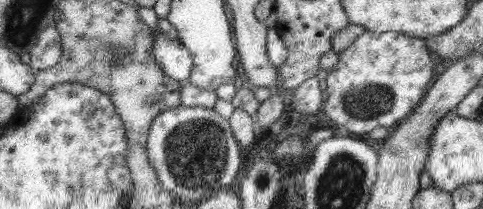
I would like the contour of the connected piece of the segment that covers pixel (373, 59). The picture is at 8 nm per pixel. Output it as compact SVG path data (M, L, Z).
M364 30L345 51L338 54L338 62L334 70L325 78L327 100L323 110L335 128L343 127L349 133L367 134L373 129L391 129L391 124L397 122L415 106L419 104L429 80L433 78L433 64L427 52L427 45L421 38L410 37L396 32L377 33Z

